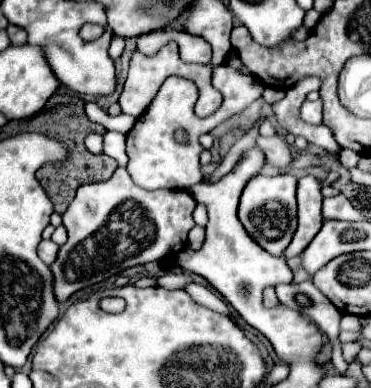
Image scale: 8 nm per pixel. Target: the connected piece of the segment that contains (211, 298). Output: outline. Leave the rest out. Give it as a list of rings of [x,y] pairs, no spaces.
[[[191,283],[191,285],[185,287],[185,291],[187,291],[197,303],[201,303],[201,305],[205,305],[205,307],[209,307],[209,309],[215,309],[216,312],[225,313],[227,317],[231,315],[228,304],[225,303],[223,299],[219,299],[213,291],[209,291],[207,287],[197,285],[197,283]]]

